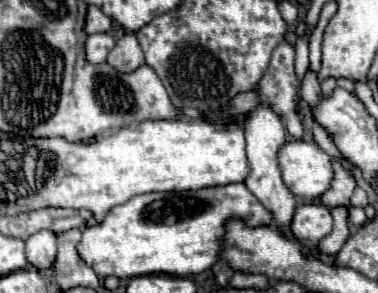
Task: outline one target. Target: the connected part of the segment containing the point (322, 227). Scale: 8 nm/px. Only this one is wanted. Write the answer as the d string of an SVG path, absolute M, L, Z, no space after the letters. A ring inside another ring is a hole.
M303 203L297 205L291 219L291 233L297 239L305 239L307 243L319 243L331 231L331 211L323 205Z

